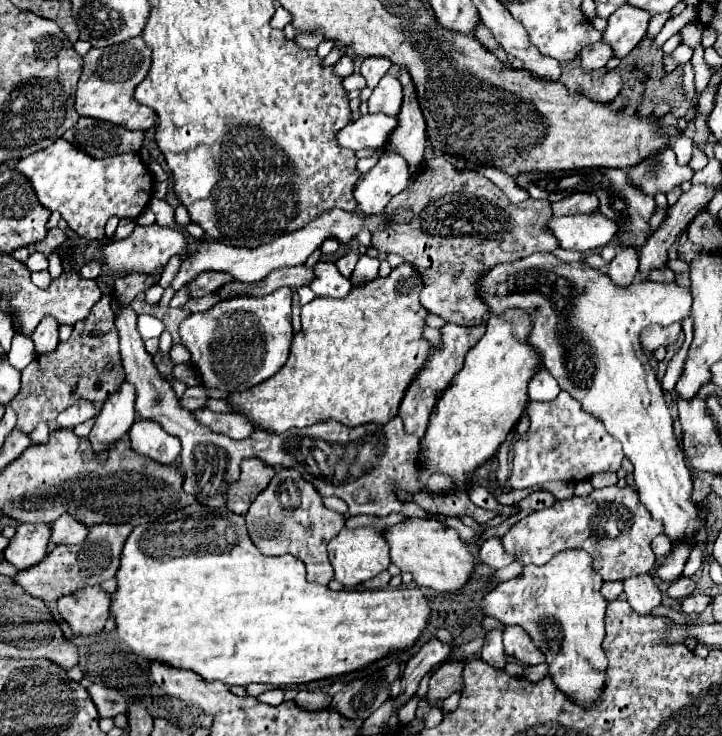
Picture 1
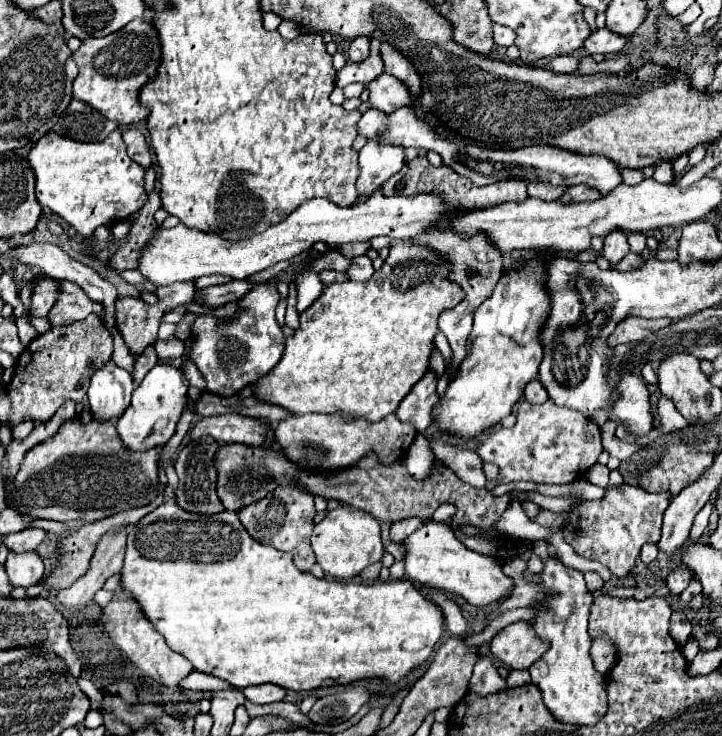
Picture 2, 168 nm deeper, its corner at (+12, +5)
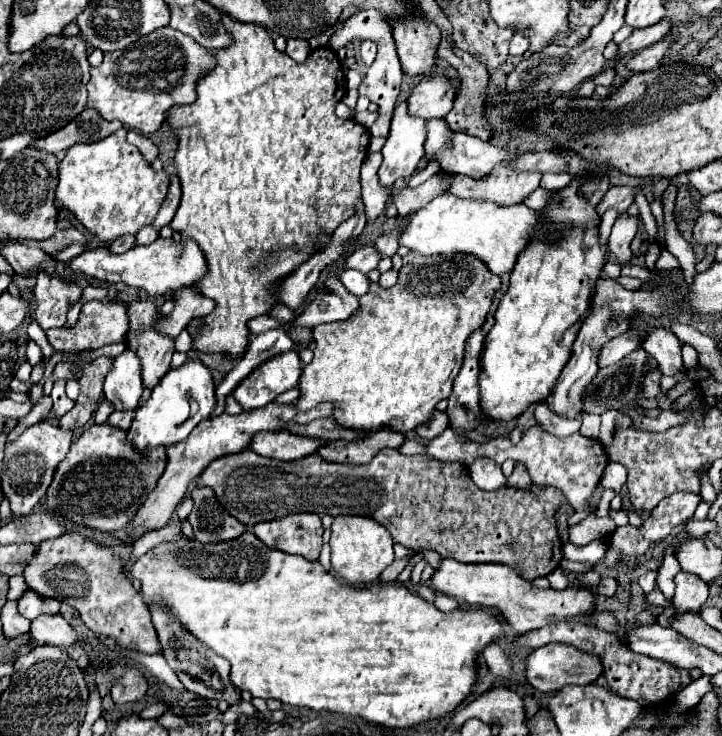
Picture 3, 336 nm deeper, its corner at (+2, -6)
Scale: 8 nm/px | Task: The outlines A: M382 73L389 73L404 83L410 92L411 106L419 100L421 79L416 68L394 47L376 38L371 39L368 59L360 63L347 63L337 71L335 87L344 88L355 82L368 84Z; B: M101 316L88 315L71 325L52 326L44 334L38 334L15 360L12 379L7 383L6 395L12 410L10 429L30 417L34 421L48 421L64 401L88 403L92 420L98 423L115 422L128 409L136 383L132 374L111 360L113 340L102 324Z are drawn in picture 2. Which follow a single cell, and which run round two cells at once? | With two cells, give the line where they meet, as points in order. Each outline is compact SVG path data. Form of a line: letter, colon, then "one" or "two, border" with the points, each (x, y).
A: two, border (381, 43), (379, 53), (385, 72)
B: two, border (110, 360), (90, 377), (86, 391), (86, 400)

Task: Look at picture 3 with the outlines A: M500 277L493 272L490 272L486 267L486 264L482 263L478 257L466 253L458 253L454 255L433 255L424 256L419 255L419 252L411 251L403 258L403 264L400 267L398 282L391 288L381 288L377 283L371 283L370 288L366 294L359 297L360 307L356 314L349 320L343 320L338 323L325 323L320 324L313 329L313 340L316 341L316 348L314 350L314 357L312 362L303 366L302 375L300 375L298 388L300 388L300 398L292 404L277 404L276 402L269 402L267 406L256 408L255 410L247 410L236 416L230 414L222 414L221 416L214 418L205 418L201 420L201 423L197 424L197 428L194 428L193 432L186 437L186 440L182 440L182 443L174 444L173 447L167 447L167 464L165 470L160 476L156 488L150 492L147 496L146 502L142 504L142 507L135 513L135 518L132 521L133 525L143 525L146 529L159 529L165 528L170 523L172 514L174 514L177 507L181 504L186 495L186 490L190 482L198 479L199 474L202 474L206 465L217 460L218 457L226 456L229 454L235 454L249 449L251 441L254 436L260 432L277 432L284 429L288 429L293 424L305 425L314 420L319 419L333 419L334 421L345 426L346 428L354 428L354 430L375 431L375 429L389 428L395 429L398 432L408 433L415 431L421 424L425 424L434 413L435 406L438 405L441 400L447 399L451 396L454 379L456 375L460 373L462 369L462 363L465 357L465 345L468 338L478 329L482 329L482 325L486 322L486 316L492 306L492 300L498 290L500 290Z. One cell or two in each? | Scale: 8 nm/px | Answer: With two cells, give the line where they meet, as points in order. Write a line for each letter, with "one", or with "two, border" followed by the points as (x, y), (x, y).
A: two, border (293, 403), (299, 410), (306, 410), (320, 402), (331, 402), (335, 406), (333, 418)

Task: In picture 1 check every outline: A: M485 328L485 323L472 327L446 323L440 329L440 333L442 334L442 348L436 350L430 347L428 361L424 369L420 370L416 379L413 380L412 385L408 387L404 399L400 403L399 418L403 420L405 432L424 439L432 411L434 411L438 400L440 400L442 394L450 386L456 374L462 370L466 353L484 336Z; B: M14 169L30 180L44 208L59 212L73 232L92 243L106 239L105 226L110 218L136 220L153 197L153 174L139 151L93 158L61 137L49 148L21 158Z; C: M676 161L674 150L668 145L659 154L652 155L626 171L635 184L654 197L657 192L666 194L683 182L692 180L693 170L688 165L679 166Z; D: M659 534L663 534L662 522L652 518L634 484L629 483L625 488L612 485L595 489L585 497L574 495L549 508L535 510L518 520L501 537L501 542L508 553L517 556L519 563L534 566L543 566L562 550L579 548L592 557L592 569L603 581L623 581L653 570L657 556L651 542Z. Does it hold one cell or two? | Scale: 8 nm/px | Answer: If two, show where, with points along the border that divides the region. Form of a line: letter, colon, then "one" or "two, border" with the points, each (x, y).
A: one
B: one
C: one
D: one

